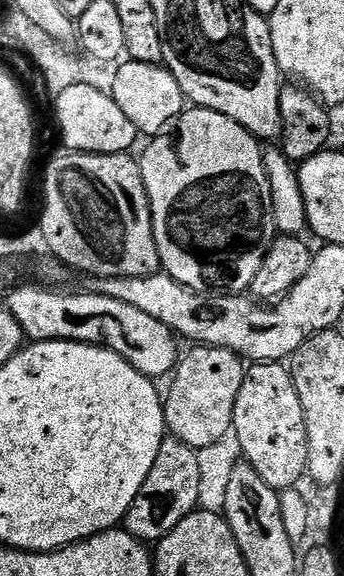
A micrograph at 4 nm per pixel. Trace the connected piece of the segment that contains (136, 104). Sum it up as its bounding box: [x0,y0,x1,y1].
[112,60,187,136]

